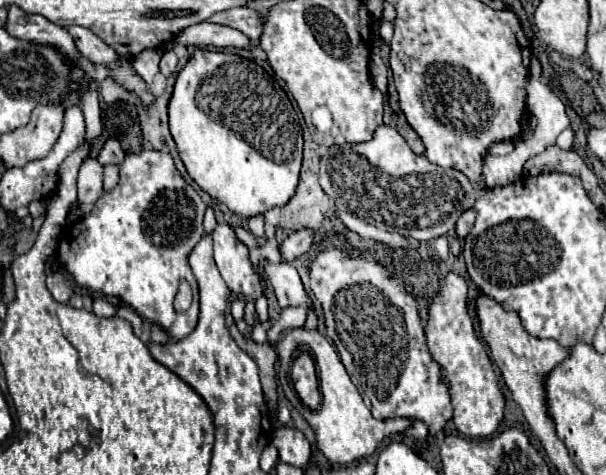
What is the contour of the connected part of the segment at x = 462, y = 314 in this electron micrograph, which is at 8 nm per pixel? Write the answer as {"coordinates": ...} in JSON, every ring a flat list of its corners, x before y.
{"coordinates":[[448,272,440,294,434,298,428,320,426,320,426,340,432,358,442,366,444,378,450,384,450,398,454,406,454,424,464,436,488,438,492,436,504,416,504,396,498,388,492,362,486,354,486,346,476,338,472,328,472,318,468,314,468,286,464,278]]}

